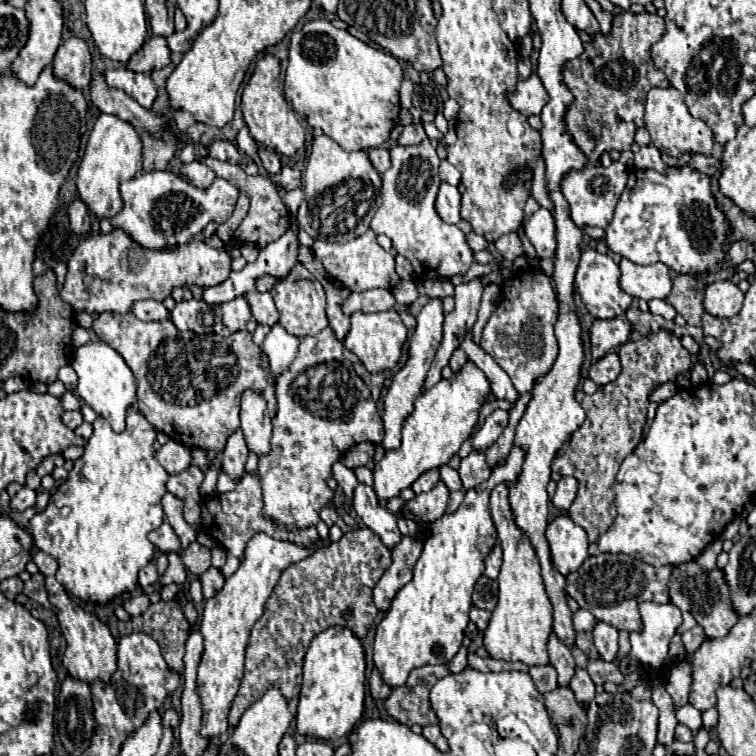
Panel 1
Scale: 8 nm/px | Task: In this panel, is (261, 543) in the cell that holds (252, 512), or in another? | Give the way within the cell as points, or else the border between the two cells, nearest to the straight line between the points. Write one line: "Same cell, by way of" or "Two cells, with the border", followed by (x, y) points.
Two cells, with the border (234, 572), (238, 570), (240, 562), (244, 559), (246, 544), (256, 532), (265, 532), (268, 536), (272, 536), (272, 538), (289, 540), (301, 545)

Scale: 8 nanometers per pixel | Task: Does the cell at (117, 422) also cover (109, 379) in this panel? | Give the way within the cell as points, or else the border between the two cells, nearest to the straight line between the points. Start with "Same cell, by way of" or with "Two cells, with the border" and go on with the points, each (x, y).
Same cell, by way of (116, 401)

